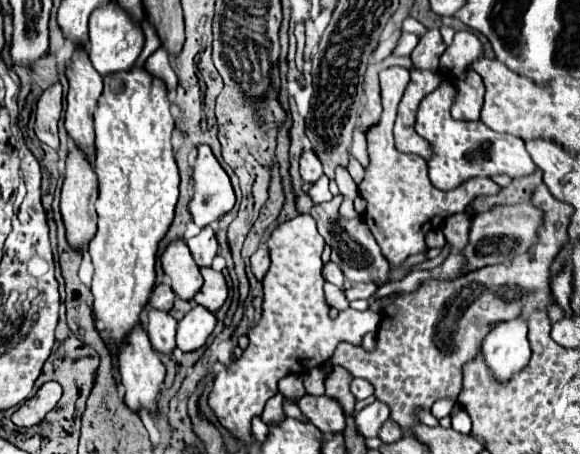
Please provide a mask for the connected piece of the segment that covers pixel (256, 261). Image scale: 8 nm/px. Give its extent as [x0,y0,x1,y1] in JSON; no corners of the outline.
[250,246,270,280]

